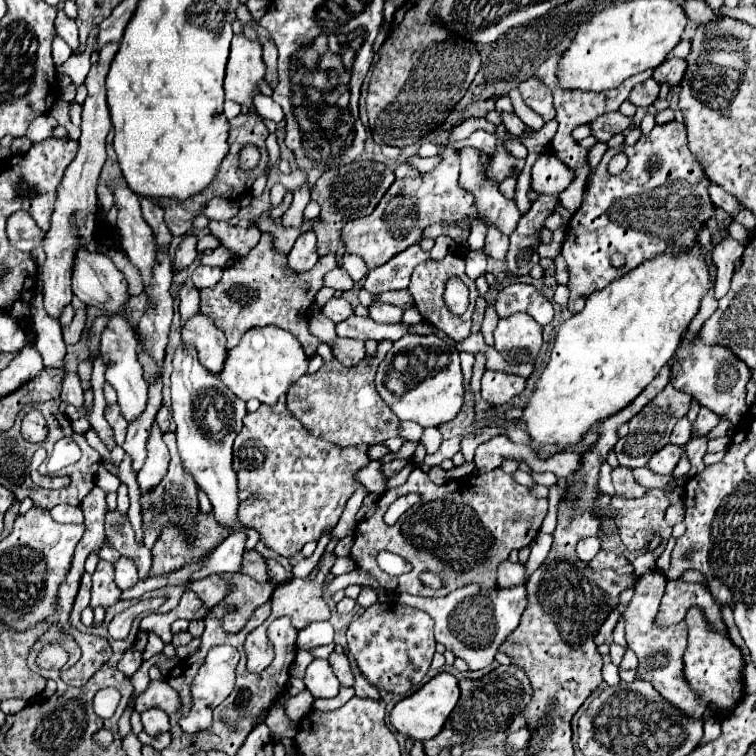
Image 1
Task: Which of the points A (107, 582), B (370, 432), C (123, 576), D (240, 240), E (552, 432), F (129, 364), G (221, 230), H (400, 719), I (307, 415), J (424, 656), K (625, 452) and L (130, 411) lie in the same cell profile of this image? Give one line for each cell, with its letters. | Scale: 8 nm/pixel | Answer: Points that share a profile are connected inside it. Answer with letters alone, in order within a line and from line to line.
A
B I
C
D G
E
F L
H
J
K

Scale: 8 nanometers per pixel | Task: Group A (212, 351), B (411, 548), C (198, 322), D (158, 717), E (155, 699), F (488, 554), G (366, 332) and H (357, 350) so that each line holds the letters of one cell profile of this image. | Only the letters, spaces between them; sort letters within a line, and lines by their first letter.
A C
B F
D
E
G
H

